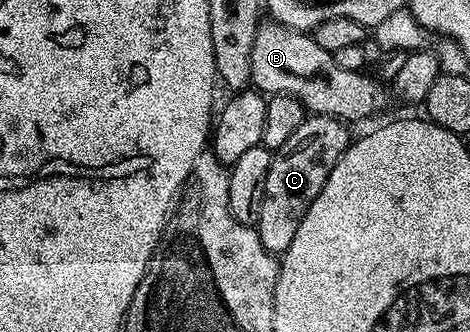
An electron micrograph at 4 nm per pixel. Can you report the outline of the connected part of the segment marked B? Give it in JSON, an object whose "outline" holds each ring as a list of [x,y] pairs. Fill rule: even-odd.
{"outline":[[[274,21],[260,22],[251,54],[251,83],[264,96],[292,95],[294,99],[303,102],[304,108],[311,115],[328,115],[334,119],[342,119],[348,125],[354,125],[358,119],[367,119],[374,111],[381,110],[387,103],[387,95],[389,99],[388,88],[384,84],[383,88],[373,76],[367,74],[363,71],[341,69],[334,54],[321,49],[321,45],[317,45],[317,41],[310,34],[294,31],[293,28]]]}

